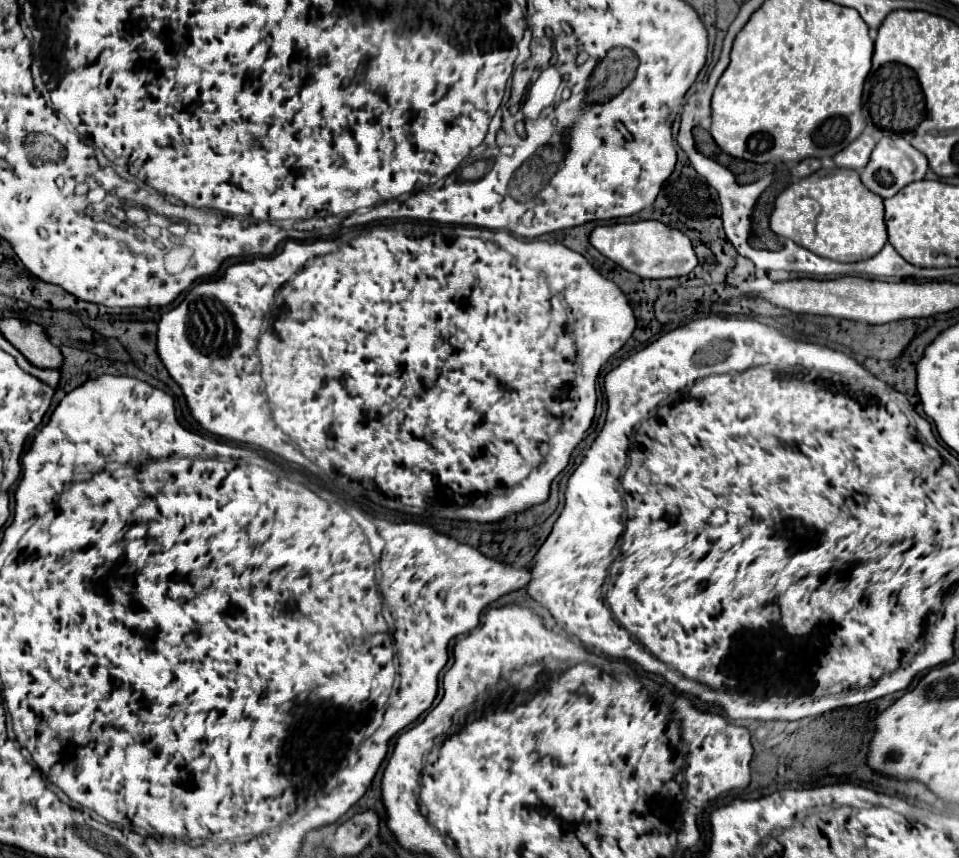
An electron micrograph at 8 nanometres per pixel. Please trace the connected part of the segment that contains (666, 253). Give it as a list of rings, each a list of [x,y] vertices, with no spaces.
[[[655,220],[597,226],[591,232],[589,242],[603,256],[641,278],[679,278],[687,276],[697,266],[697,256],[693,252],[691,240],[683,232]]]

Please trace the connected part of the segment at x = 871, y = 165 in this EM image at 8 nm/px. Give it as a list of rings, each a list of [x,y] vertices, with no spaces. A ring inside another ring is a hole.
[[[887,134],[877,142],[867,166],[861,170],[861,182],[877,196],[891,198],[903,186],[907,186],[915,180],[923,180],[925,172],[927,172],[927,158],[919,150],[915,150],[909,142],[905,142],[901,136]]]

